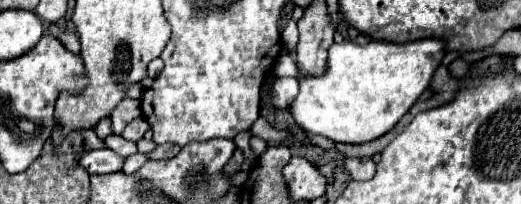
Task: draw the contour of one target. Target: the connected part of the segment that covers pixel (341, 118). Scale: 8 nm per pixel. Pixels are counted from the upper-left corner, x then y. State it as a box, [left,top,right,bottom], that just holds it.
[276,39,446,143]

